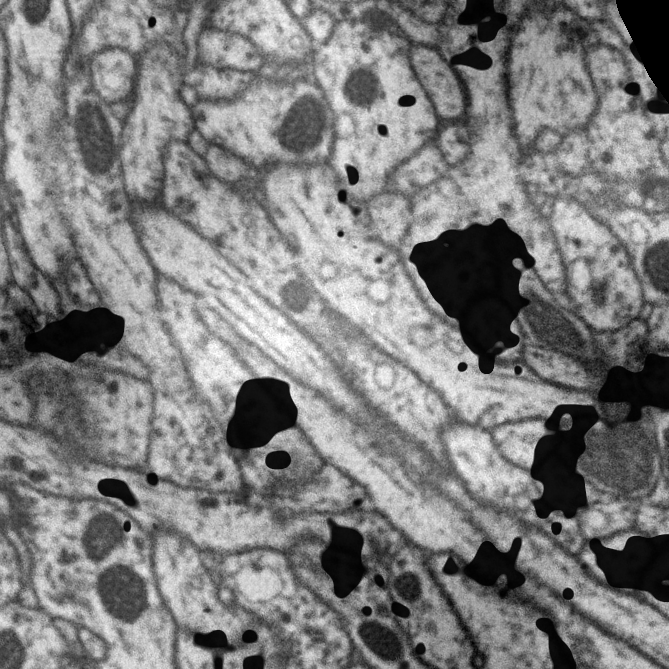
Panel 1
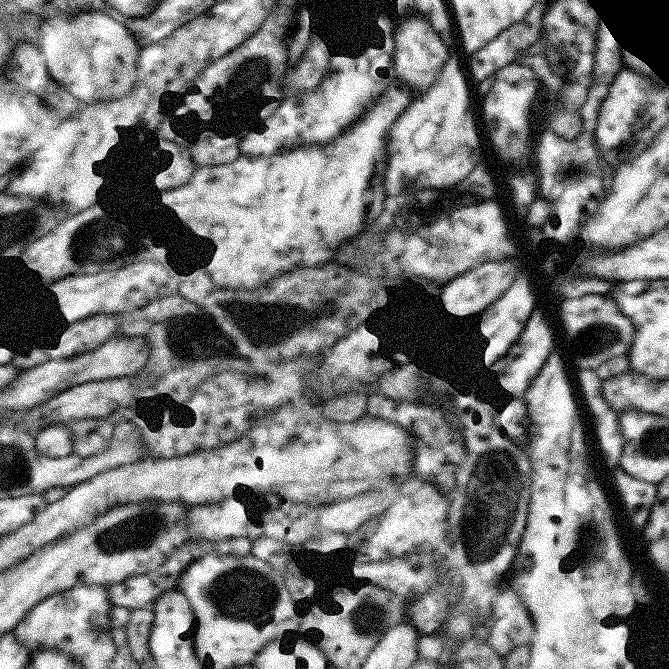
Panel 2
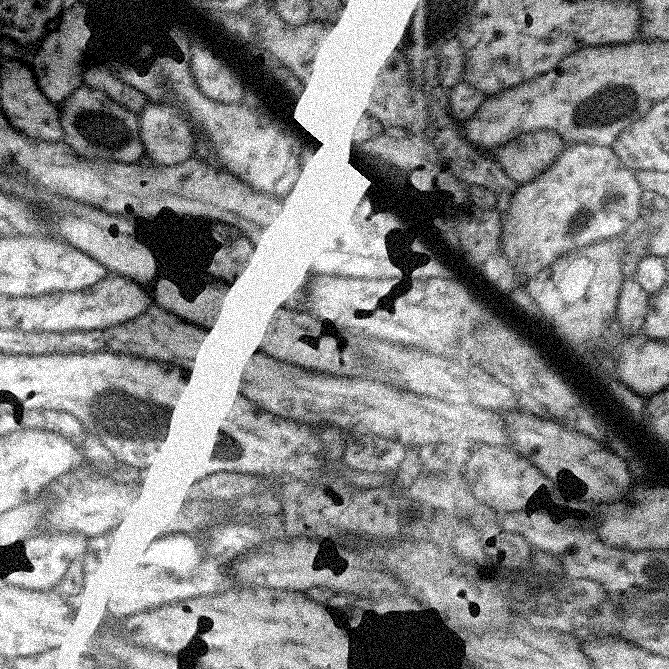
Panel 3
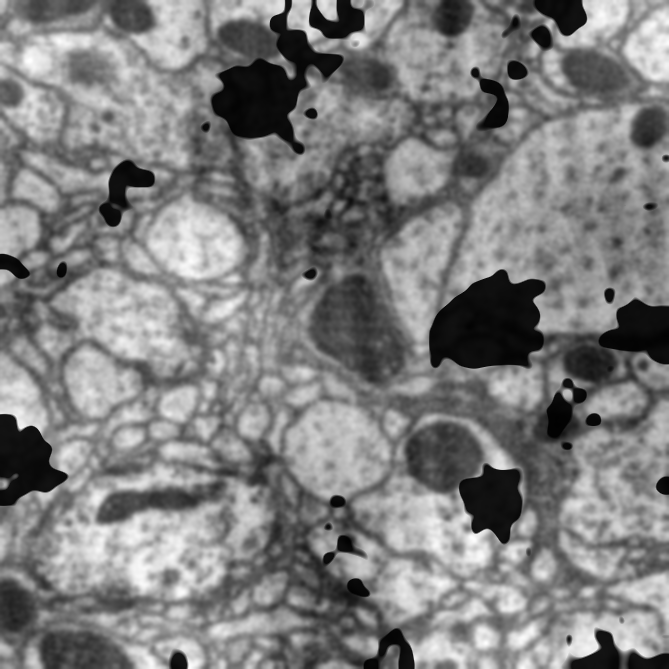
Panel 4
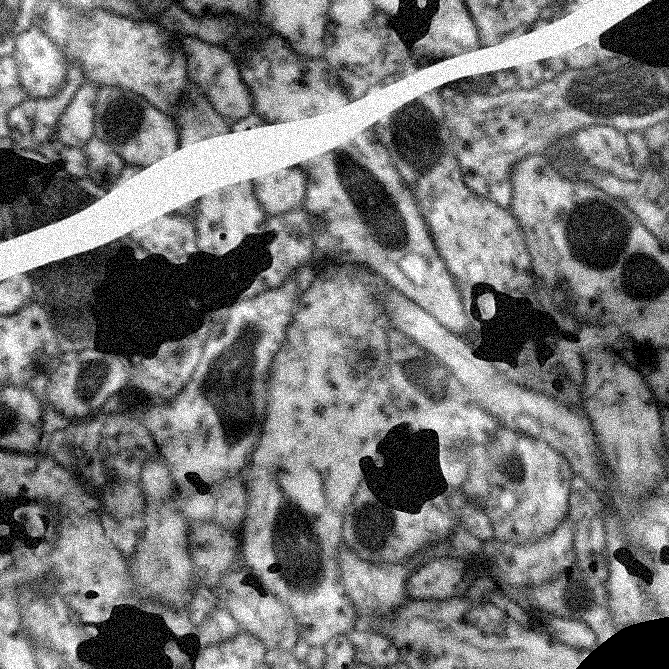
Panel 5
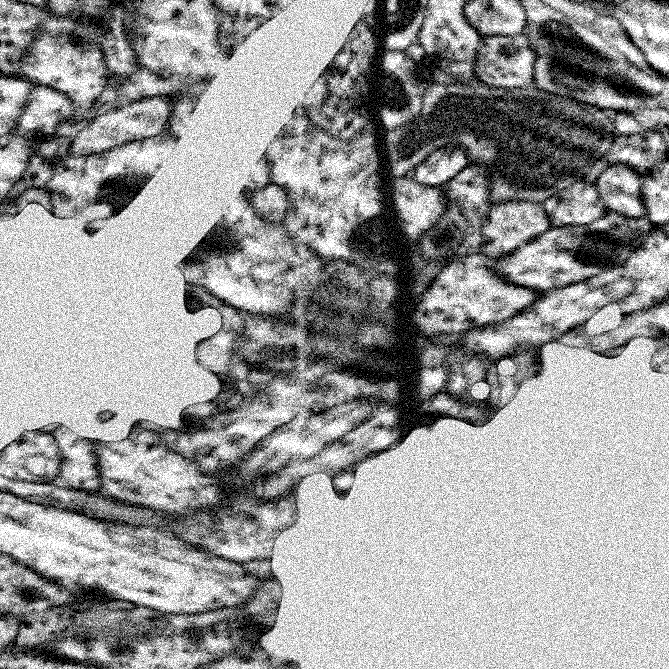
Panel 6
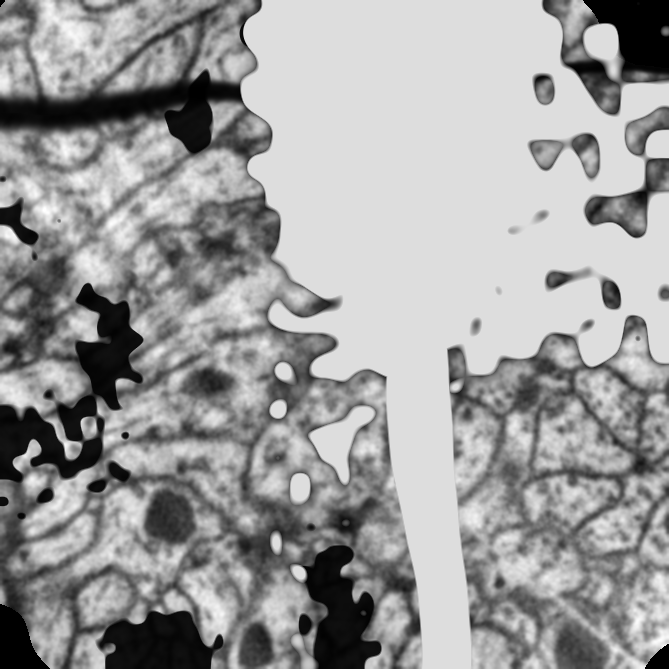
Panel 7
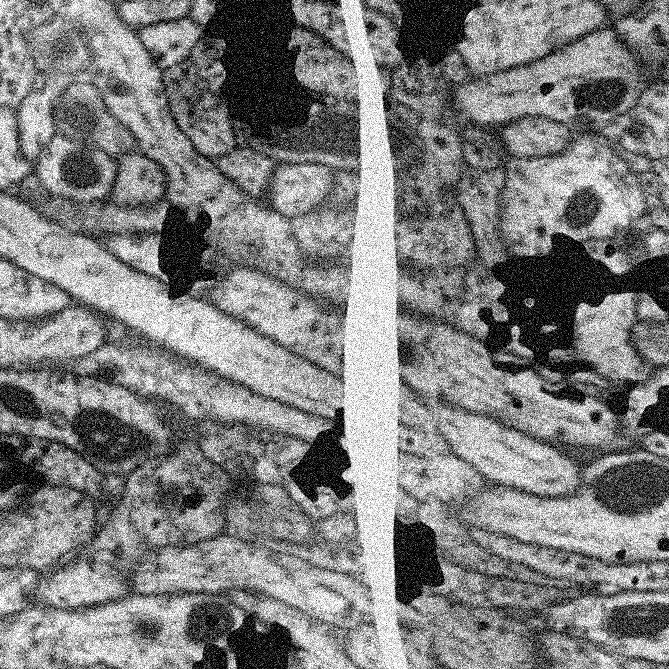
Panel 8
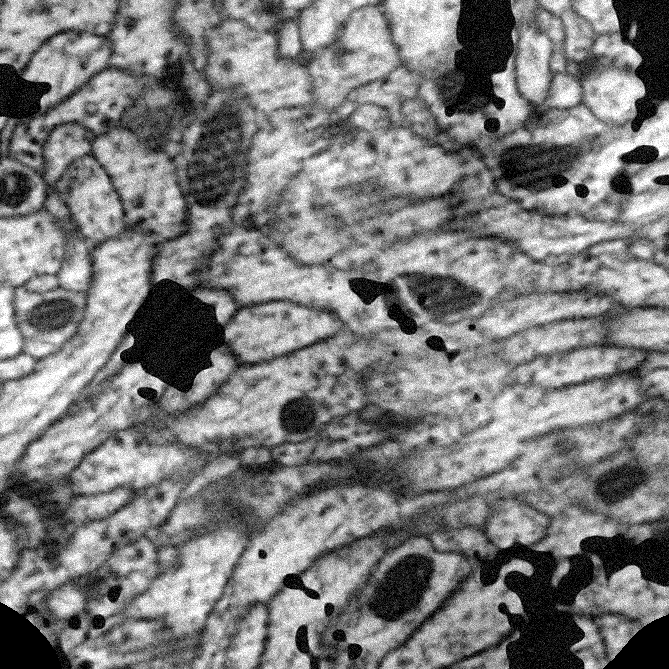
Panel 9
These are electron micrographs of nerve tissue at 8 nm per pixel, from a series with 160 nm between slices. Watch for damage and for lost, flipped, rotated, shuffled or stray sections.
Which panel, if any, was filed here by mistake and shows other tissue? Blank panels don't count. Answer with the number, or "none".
4

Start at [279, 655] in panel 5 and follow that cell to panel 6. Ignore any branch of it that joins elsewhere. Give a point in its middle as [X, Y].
[46, 116]

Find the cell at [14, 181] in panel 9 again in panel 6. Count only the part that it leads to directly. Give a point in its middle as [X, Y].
[493, 11]

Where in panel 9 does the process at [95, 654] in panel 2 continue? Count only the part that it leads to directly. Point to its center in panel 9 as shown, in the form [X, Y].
[616, 96]

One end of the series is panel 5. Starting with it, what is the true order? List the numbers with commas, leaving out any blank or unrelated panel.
5, 6, 1, 8, 3, 7, 9, 2

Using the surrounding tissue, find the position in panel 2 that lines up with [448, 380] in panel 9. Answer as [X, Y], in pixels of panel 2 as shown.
[227, 297]

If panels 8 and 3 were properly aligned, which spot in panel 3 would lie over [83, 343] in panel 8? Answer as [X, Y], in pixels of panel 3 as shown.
[109, 321]

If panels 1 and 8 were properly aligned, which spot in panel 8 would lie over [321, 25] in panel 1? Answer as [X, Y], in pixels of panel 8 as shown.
[642, 232]

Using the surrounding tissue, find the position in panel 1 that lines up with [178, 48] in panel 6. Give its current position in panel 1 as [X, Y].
[523, 105]

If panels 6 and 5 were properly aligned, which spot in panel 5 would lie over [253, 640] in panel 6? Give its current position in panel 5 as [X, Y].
[655, 361]

